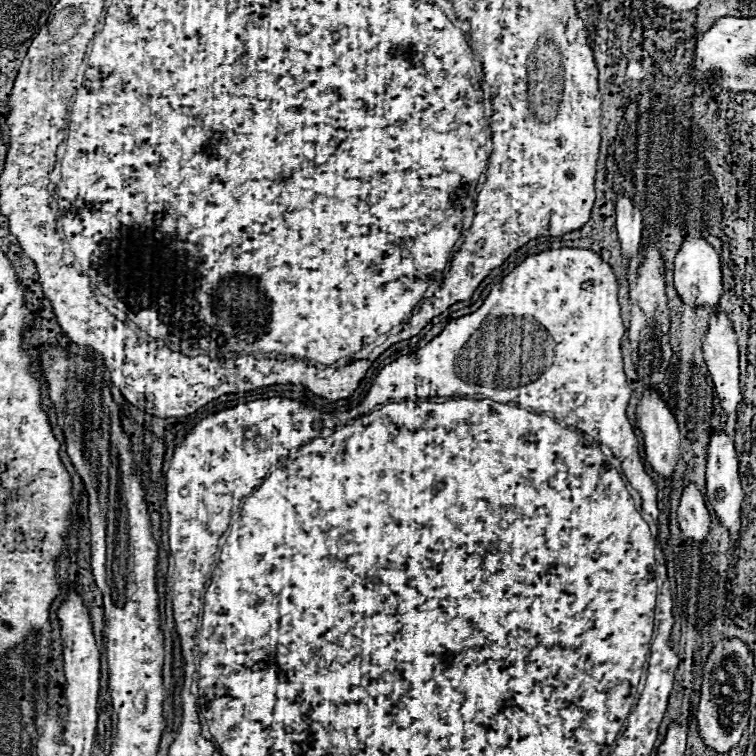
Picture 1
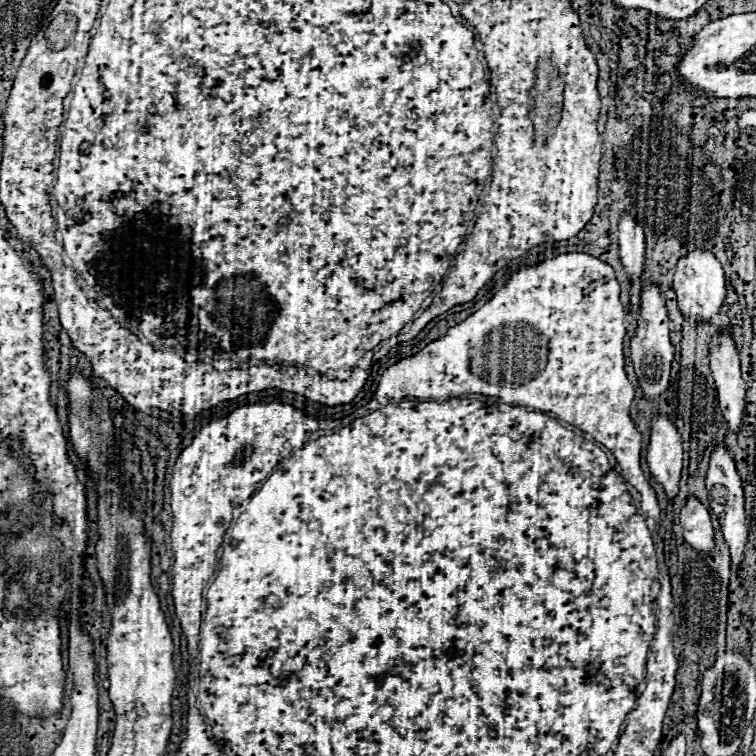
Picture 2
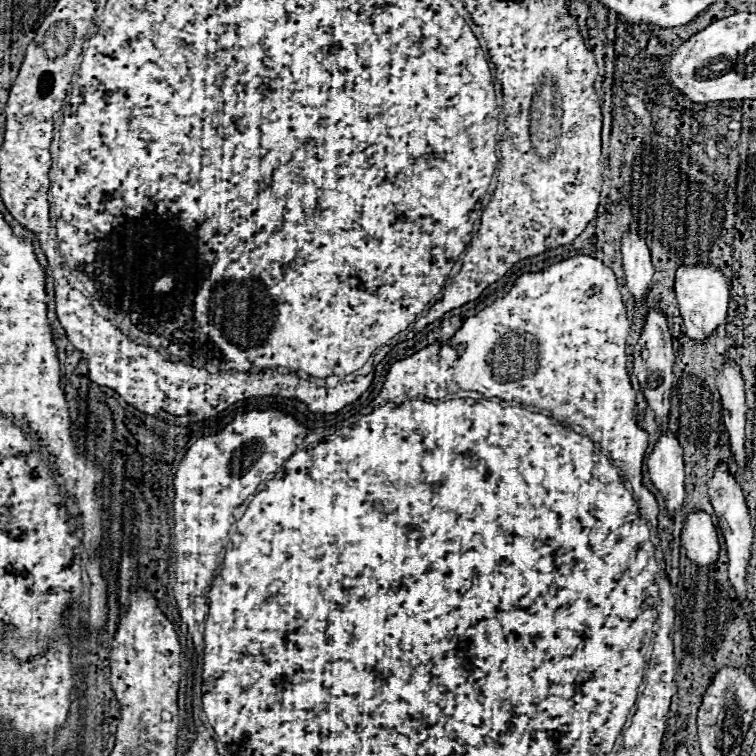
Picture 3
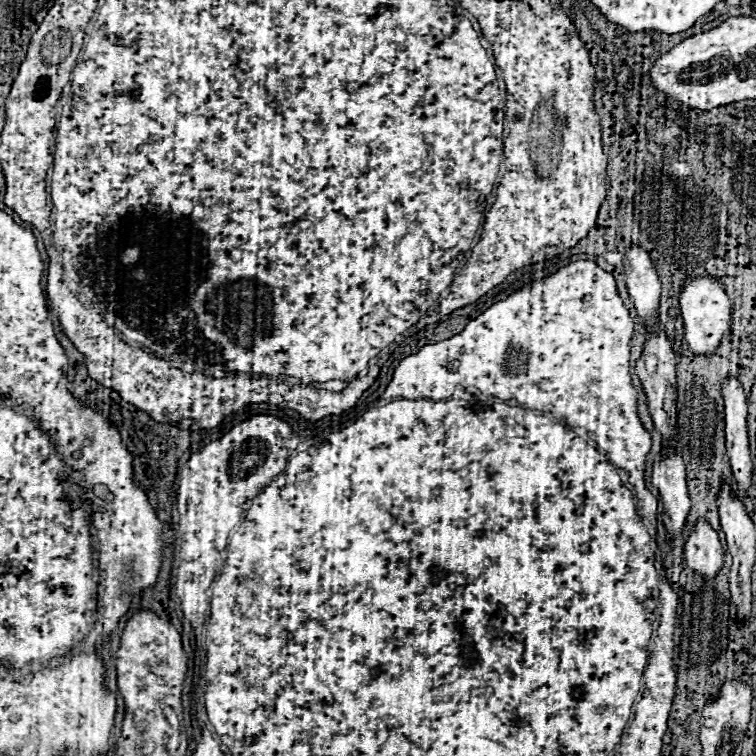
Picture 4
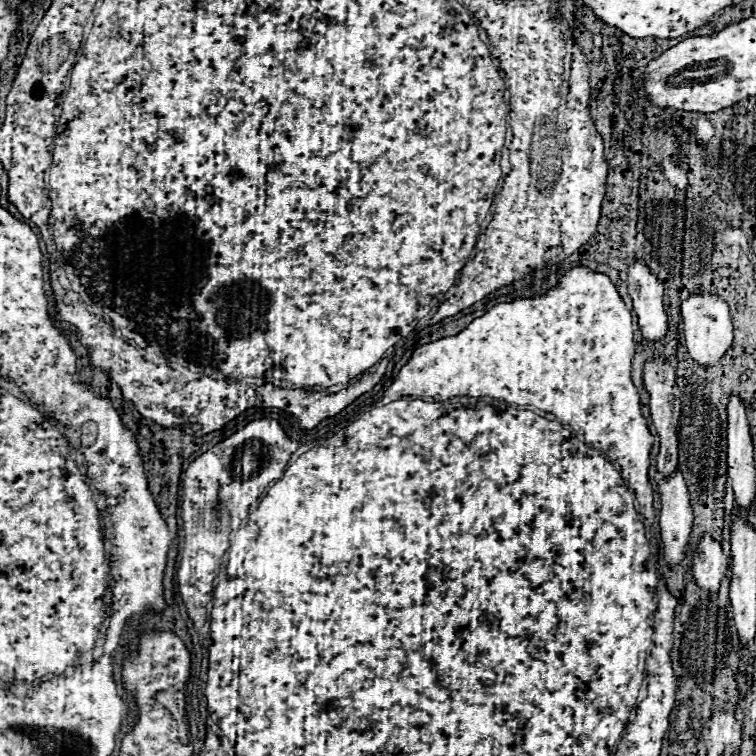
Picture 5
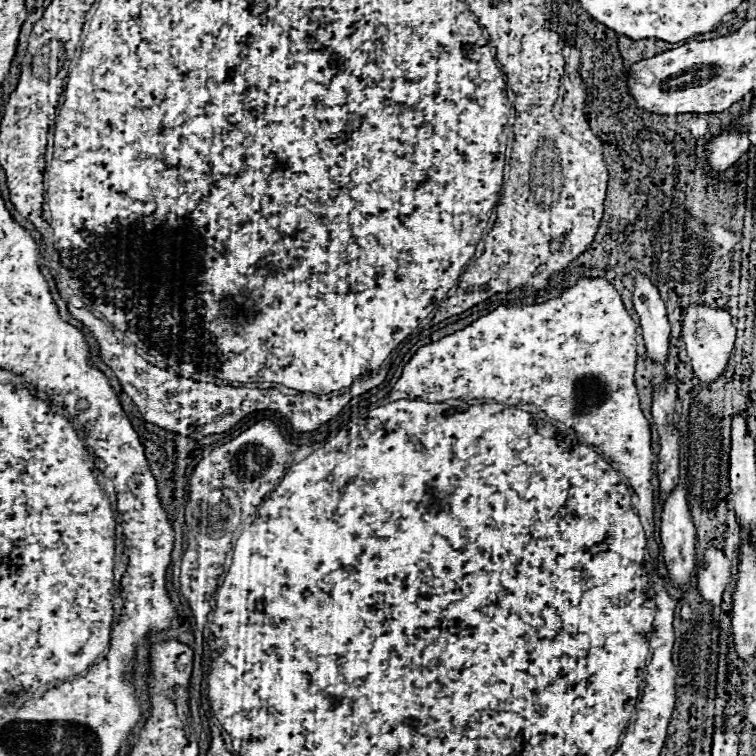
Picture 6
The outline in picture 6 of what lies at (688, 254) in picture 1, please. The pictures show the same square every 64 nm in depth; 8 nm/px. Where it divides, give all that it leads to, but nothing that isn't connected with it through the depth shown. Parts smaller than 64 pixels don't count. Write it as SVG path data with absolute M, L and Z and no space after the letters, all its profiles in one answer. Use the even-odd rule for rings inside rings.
M690 306L682 324L682 340L686 344L686 352L694 374L706 386L716 382L728 366L728 360L734 350L736 328L732 326L732 316L726 310L714 310L706 306Z

